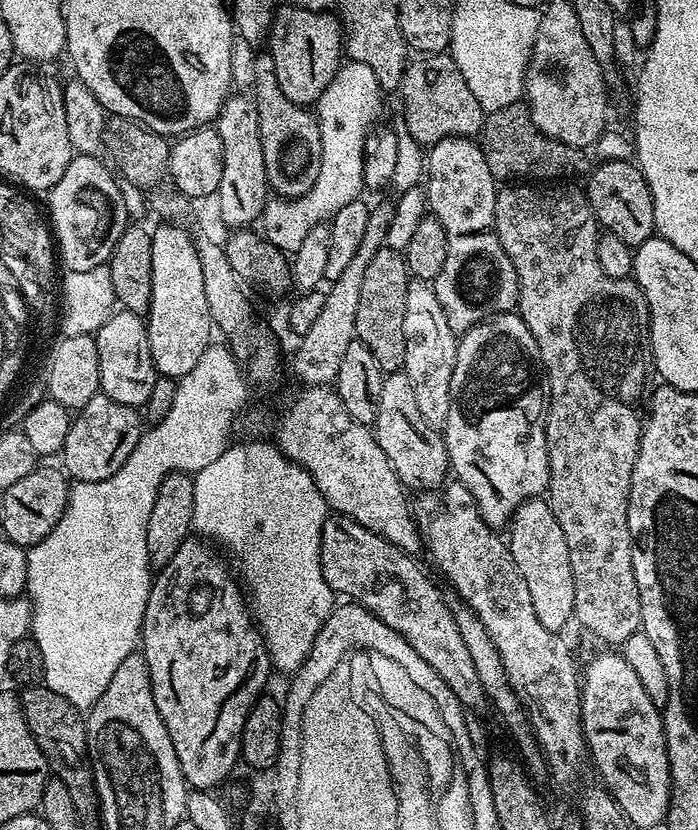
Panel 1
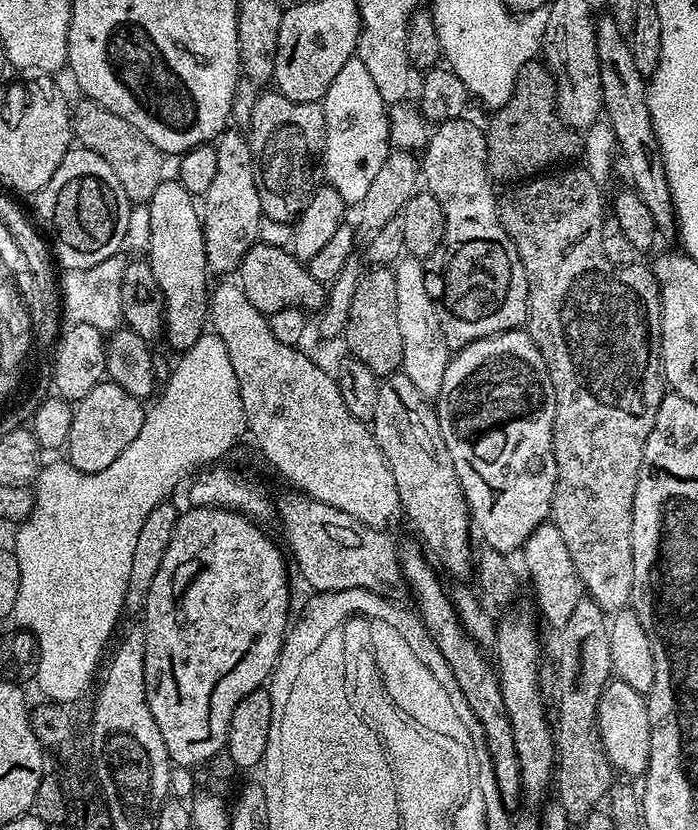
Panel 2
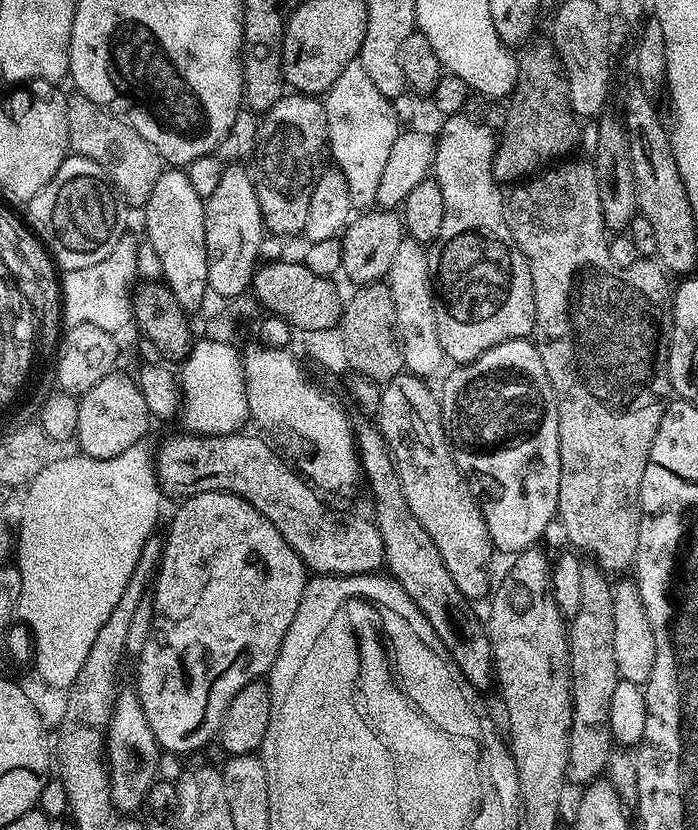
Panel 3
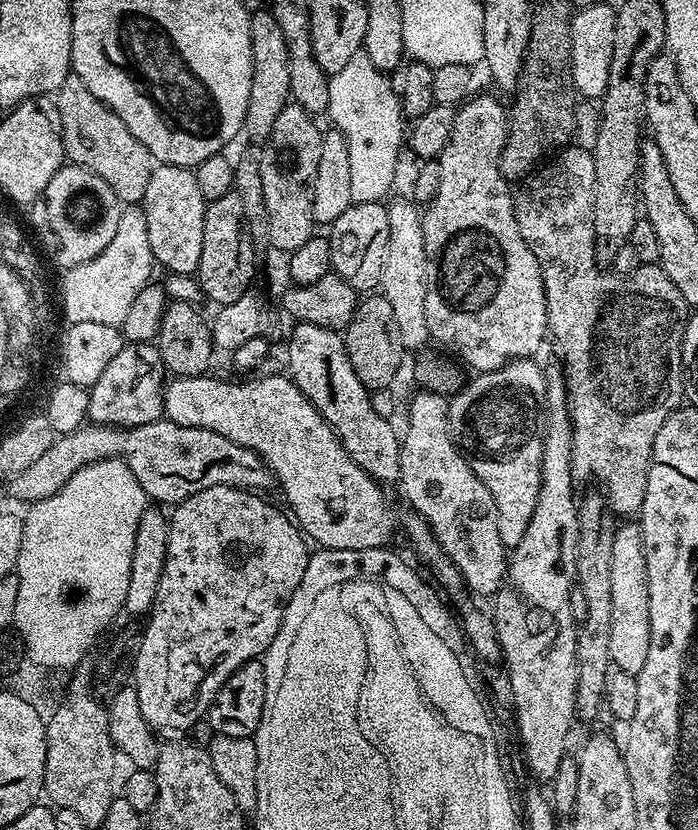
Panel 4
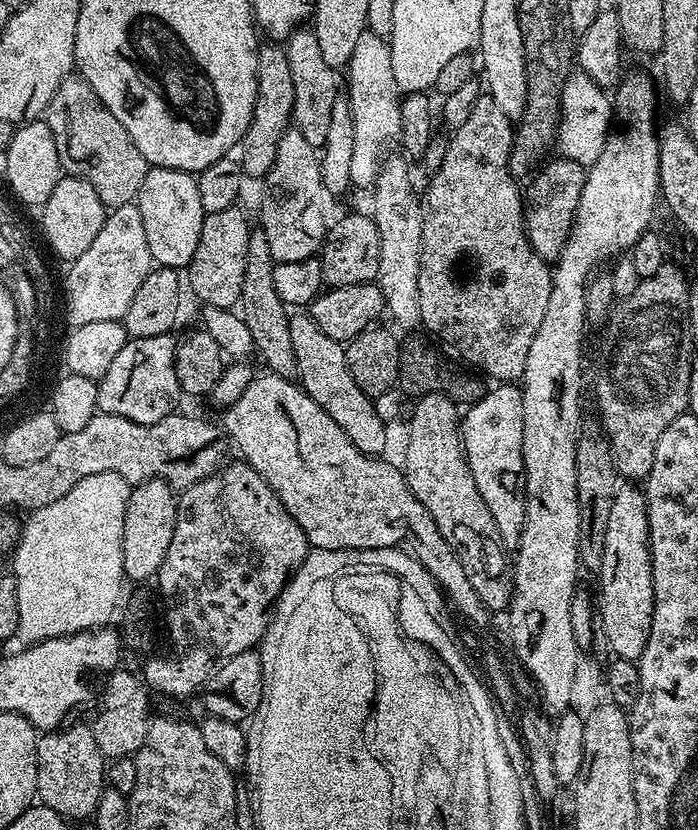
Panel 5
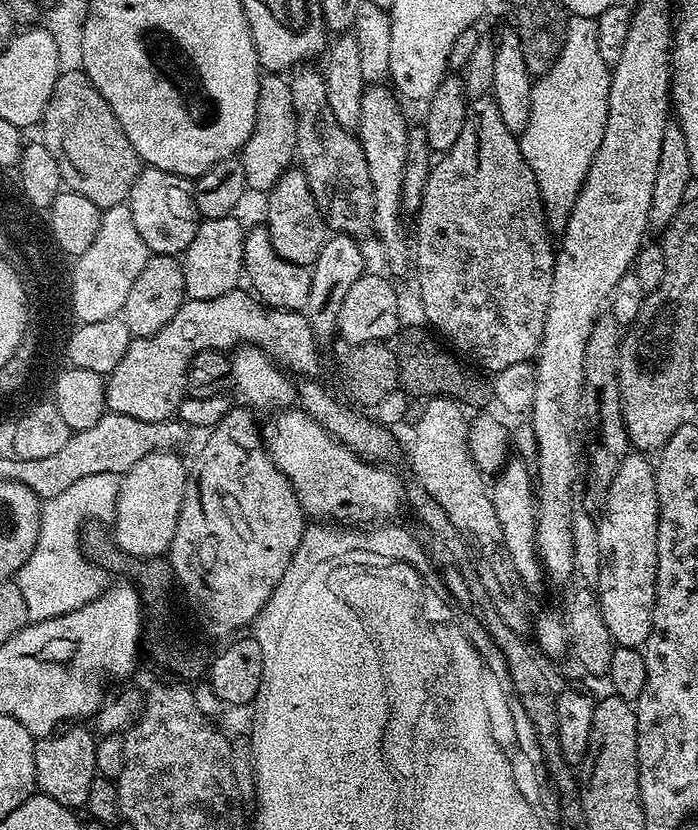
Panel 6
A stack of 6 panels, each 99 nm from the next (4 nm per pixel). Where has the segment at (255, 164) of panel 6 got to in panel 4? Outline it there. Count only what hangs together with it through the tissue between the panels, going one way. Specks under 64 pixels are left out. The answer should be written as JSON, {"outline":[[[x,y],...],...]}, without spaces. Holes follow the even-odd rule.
{"outline":[[[253,11],[251,13],[250,42],[252,43],[252,81],[250,82],[250,102],[246,106],[246,118],[242,129],[243,135],[252,140],[267,141],[270,130],[278,114],[290,102],[290,66],[286,38],[282,38],[282,26],[272,17],[271,11]]]}

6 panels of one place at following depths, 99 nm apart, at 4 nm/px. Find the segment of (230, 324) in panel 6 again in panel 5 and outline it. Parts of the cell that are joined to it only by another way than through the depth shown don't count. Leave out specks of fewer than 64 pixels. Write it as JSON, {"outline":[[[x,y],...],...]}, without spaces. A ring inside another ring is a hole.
{"outline":[[[308,314],[293,315],[289,330],[299,364],[299,386],[312,396],[322,410],[326,410],[326,413],[334,418],[358,450],[368,456],[379,457],[388,444],[389,425],[382,418],[378,418],[375,403],[354,382],[354,374],[350,374],[350,366],[346,362],[345,345],[330,338],[330,334],[322,334],[322,330],[318,330],[318,326]],[[158,334],[154,338],[129,338],[122,346],[110,370],[97,383],[97,409],[106,414],[130,418],[130,422],[153,424],[177,411],[176,396],[181,395],[176,381],[174,362],[176,361],[177,337],[172,334]]]}

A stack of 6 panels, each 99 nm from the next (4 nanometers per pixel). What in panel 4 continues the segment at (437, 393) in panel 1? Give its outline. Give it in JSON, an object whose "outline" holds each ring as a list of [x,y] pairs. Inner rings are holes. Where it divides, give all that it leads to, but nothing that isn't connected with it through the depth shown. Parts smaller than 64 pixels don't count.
{"outline":[[[411,199],[396,200],[387,205],[390,218],[390,242],[386,246],[386,262],[382,262],[379,291],[394,310],[398,335],[405,349],[420,347],[429,341],[426,326],[426,242],[422,234],[422,212]]]}

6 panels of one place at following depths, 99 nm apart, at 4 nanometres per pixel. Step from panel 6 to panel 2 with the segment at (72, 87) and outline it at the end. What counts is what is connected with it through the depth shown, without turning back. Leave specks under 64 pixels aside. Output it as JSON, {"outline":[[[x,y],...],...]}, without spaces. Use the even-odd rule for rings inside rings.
{"outline":[[[81,99],[81,104],[75,105],[72,112],[72,134],[78,141],[79,147],[86,150],[94,150],[98,158],[102,158],[118,174],[118,182],[122,182],[122,190],[126,190],[129,200],[133,205],[143,205],[158,190],[160,181],[165,179],[164,160],[165,153],[150,142],[126,118],[118,118],[110,110],[106,110],[101,104],[95,104],[90,99]]]}

